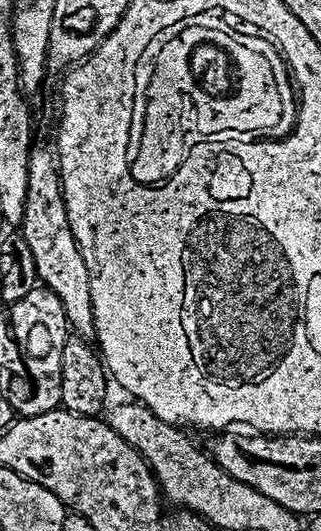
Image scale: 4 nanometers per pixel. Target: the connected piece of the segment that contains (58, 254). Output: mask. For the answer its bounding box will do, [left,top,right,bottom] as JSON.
[19,151,94,337]

